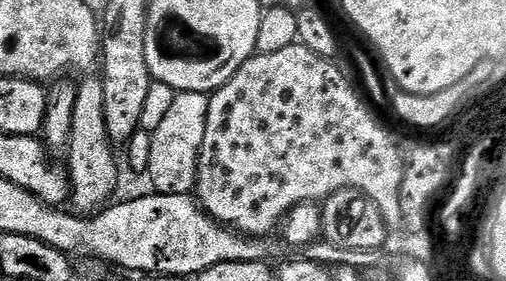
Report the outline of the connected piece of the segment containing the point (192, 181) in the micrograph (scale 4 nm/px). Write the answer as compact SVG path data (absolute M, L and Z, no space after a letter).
M178 92L170 111L153 133L151 153L146 172L156 195L190 195L197 184L198 152L202 148L207 124L209 96L203 92Z

